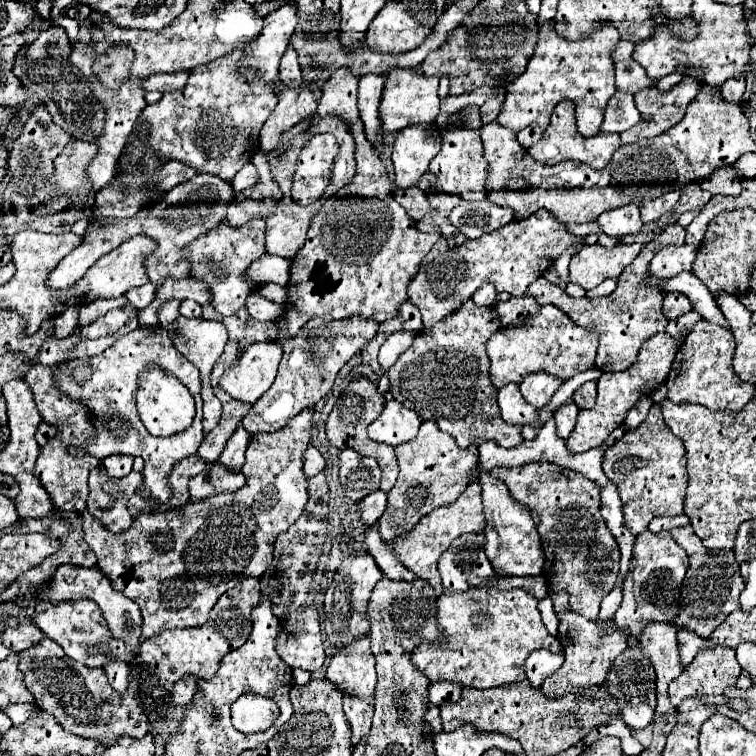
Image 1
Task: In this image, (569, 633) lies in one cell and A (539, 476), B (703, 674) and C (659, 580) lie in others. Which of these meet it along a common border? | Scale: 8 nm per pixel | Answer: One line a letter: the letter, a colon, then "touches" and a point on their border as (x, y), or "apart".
A: touches (569, 604)
B: apart
C: touches (623, 628)

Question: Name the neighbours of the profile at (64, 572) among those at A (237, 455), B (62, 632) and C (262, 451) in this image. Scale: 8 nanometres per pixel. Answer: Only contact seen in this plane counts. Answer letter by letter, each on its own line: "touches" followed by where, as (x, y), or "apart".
A: apart
B: touches (104, 619)
C: touches (125, 596)

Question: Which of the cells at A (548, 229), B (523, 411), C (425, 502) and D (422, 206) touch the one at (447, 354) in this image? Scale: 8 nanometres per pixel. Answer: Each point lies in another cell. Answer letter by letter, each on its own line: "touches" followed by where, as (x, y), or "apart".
A: touches (446, 315)
B: touches (500, 414)
C: touches (449, 434)
D: apart

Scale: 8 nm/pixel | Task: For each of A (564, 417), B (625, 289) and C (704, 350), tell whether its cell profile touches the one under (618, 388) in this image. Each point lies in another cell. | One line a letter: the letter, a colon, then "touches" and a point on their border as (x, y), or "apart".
A: touches (574, 424)
B: touches (637, 355)
C: touches (674, 356)

